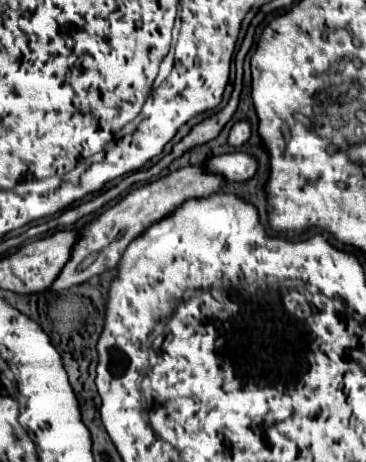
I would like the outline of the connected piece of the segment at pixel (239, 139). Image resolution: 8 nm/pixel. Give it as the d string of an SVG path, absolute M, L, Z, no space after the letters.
M239 121L239 123L233 125L227 143L229 143L231 147L239 147L239 145L243 145L243 143L249 139L249 135L251 135L249 123L247 123L247 121Z

